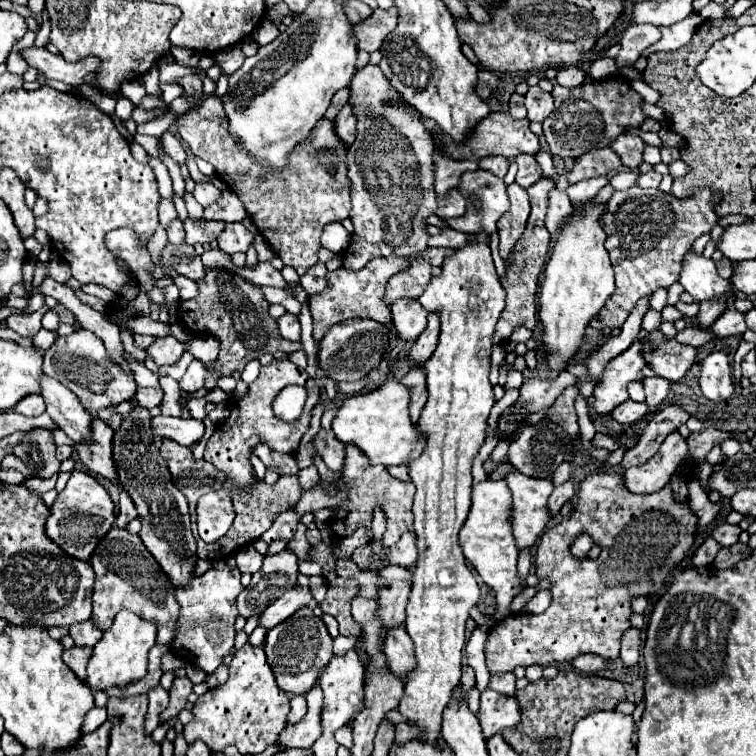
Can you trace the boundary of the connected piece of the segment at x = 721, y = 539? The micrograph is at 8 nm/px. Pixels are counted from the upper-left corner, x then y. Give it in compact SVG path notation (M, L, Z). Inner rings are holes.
M719 524L719 526L711 532L711 536L713 536L721 546L731 546L731 544L739 542L739 534L741 534L739 526L731 526L731 524Z

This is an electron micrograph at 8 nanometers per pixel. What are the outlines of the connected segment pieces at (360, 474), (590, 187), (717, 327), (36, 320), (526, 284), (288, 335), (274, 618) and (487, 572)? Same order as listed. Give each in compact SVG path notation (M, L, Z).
M347 446L345 448L345 470L341 474L333 474L329 470L319 472L319 474L321 474L321 482L325 484L325 488L329 488L331 482L335 482L335 480L343 480L349 486L349 490L351 490L347 504L343 504L343 506L337 508L337 520L331 522L331 532L333 532L335 538L349 536L357 526L367 526L369 528L371 514L373 514L373 508L377 504L387 514L387 532L383 536L383 540L385 540L387 546L393 546L401 538L401 534L411 528L411 524L413 524L411 504L413 504L415 486L411 482L401 482L401 480L389 476L389 472L387 472L385 466L371 464L367 460L367 454L363 454L357 446Z
M601 176L601 178L583 180L583 182L579 182L579 184L571 184L571 186L567 188L567 196L571 198L571 204L573 204L573 206L579 206L581 202L591 200L607 182L609 182L609 180Z
M727 308L711 326L713 338L725 338L725 336L739 336L747 330L745 326L745 314L737 312L735 308Z
M43 306L37 312L31 312L31 314L13 314L13 316L7 318L7 326L11 330L15 330L23 338L31 338L31 336L35 336L39 332L41 318L43 318L45 310L47 310L47 306Z
M541 178L539 182L535 182L533 186L527 188L527 192L531 196L531 216L527 220L527 228L525 228L523 236L515 244L513 262L507 266L507 278L501 282L507 292L507 300L505 300L503 314L495 326L493 342L507 342L509 334L513 332L515 326L525 326L525 328L533 330L537 324L537 300L535 300L537 282L539 282L539 274L543 272L547 252L549 252L549 242L551 242L551 236L543 224L545 212L547 212L547 198L549 198L551 188L555 188L555 184L553 184L553 180L547 180L547 178Z
M285 312L281 318L277 318L277 326L285 340L299 340L301 326L299 326L299 318L295 314Z
M299 574L297 580L299 580L299 582L297 582L295 588L291 588L289 592L285 592L279 600L275 600L275 602L259 616L259 626L273 628L273 626L277 626L279 622L283 622L285 618L289 618L293 612L297 612L299 608L303 608L303 606L315 608L315 606L317 606L315 598L313 598L311 592L309 592L309 576Z
M485 480L477 486L473 486L473 496L471 496L471 512L467 522L463 524L459 532L459 542L463 548L465 558L473 564L473 568L479 572L483 582L495 590L497 598L497 610L495 610L495 620L507 618L511 614L509 604L513 596L521 594L525 590L523 580L517 574L517 558L519 558L519 548L513 536L511 528L511 492L505 480Z

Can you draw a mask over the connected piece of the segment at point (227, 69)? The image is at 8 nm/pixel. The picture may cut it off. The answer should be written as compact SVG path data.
M235 44L235 46L229 46L229 48L221 50L221 52L217 52L217 54L215 54L215 60L217 60L217 64L221 66L221 70L223 70L225 74L233 74L233 72L243 64L245 56L243 56L243 52L241 52L241 46Z

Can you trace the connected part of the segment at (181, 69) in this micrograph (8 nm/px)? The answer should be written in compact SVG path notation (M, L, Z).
M167 62L159 64L161 84L177 84L177 80L181 80L183 76L187 76L191 72L197 72L197 70L185 68L185 66L179 66L179 64L167 64Z

